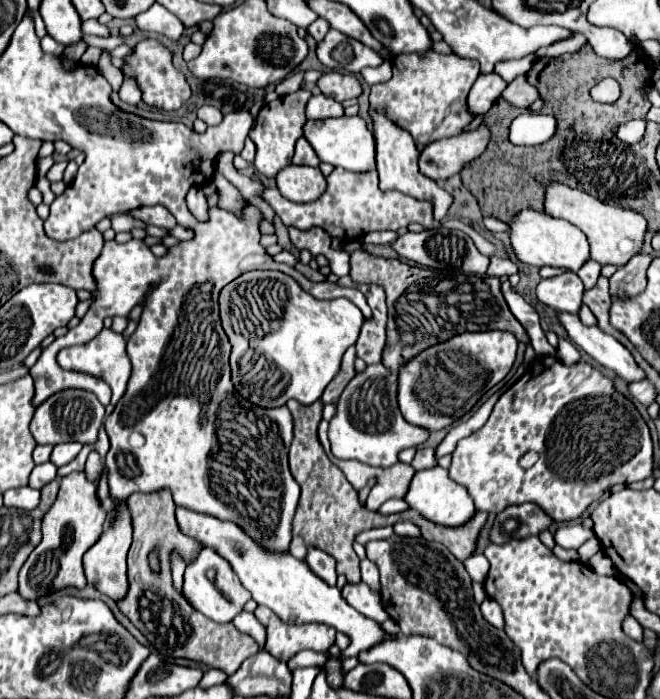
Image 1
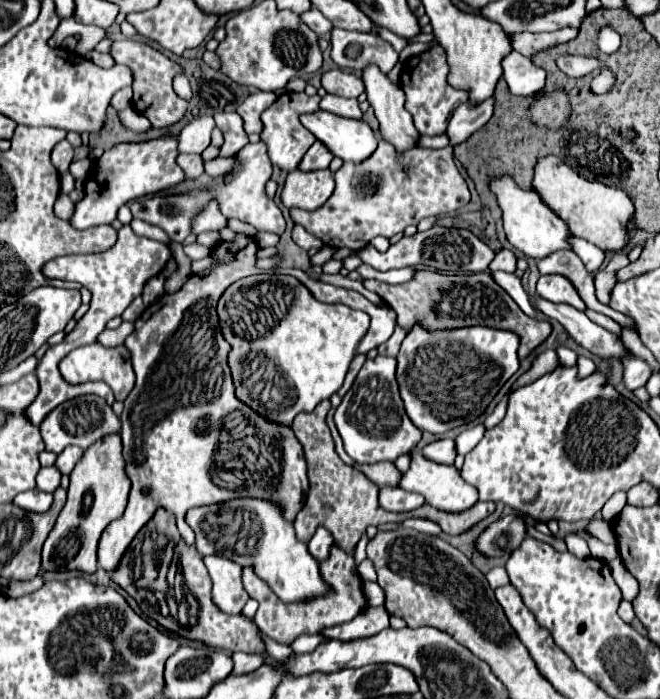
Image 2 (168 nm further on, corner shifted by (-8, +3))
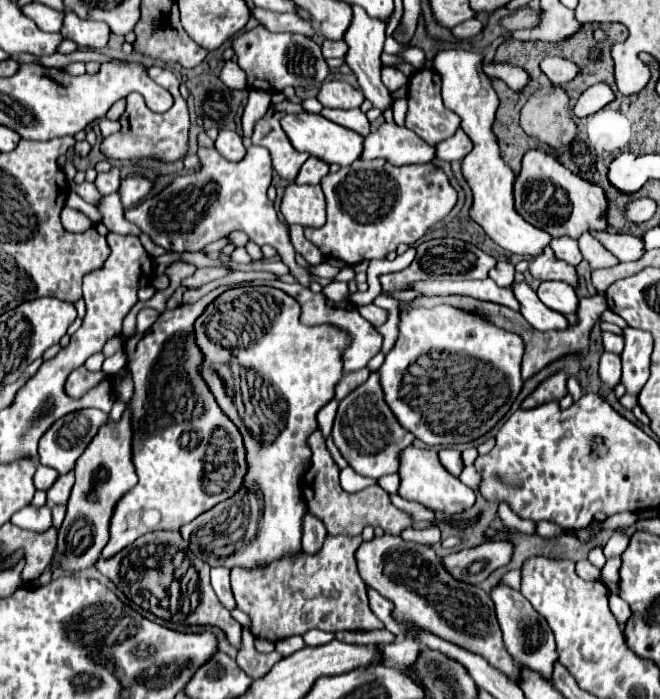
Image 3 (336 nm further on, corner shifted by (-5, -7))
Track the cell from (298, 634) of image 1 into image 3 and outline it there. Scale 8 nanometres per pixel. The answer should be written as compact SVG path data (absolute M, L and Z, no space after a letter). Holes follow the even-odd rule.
M326 537L322 551L314 555L302 553L302 559L290 559L290 563L272 563L266 571L246 571L246 569L232 569L232 593L236 599L238 609L242 609L252 619L252 633L258 639L280 641L292 635L304 635L310 629L324 629L324 631L368 631L378 629L382 623L370 611L366 585L356 567L356 549L360 547L362 537L346 539L346 537Z

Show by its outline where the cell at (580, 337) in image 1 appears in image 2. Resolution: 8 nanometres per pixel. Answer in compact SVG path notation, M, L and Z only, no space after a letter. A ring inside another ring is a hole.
M535 295L533 299L533 305L543 313L547 315L549 319L553 321L559 321L567 333L585 349L589 349L591 353L599 355L599 357L625 357L625 353L629 353L623 343L619 341L617 335L605 331L603 327L595 325L583 311L575 309L575 307L569 307L565 303L551 303L551 301L545 301L543 297Z

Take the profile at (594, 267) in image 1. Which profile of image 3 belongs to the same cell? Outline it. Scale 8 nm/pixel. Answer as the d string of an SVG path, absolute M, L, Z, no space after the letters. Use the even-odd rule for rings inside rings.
M562 237L562 239L552 239L550 243L552 251L556 253L558 259L566 261L568 265L576 267L580 261L582 261L582 253L580 253L580 247L578 247L578 241L570 239L570 237Z

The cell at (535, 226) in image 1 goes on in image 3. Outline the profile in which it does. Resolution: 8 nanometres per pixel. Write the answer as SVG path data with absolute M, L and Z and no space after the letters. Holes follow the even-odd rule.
M442 49L432 59L434 69L442 77L444 105L452 109L456 115L460 115L462 129L474 143L474 149L462 159L462 173L474 193L470 217L502 249L516 255L536 257L550 245L552 237L546 231L532 227L514 207L514 181L516 179L510 167L506 167L506 163L502 161L498 143L492 135L492 121L498 109L498 95L492 87L490 77L482 71L482 61L484 61L482 53L466 51L466 49Z

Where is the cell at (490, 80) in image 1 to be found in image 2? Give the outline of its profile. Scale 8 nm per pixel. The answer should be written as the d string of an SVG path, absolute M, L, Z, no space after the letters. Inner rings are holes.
M487 99L477 107L471 107L469 103L457 107L447 127L451 147L467 141L477 129L481 129L491 119L491 115L493 115L493 99Z

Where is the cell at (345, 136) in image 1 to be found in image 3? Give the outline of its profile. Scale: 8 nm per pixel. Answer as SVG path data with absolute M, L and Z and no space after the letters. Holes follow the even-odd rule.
M312 113L286 115L282 119L282 127L298 151L306 151L314 157L320 157L326 163L338 163L340 167L352 165L362 155L362 149L364 149L364 137L362 135L358 135L358 133L354 133L342 125L336 125L328 119L324 119L322 115L312 115Z

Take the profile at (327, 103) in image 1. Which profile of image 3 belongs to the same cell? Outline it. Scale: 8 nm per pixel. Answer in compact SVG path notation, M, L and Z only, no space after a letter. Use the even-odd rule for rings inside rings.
M322 109L320 115L342 125L342 127L348 127L348 129L360 133L362 137L366 137L370 133L370 123L360 109L348 109L348 111L344 111L344 109Z

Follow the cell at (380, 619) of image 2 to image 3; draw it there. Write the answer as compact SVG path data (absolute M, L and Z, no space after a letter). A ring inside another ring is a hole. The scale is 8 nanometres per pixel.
M308 631L302 635L306 645L324 645L324 643L330 643L334 639L334 633L326 633L326 631Z

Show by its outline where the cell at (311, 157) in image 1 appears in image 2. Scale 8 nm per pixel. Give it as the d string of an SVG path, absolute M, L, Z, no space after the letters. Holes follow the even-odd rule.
M315 141L315 145L305 153L305 157L301 159L299 163L299 169L301 171L317 171L317 169L327 169L329 163L331 163L333 155L331 151L321 143L321 141Z

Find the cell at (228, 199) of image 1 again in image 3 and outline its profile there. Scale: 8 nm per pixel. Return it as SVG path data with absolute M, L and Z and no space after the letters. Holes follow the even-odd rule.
M252 145L248 149L248 153L244 155L242 161L234 163L224 159L216 149L198 149L198 157L202 161L202 169L198 173L188 173L182 177L176 177L172 181L172 185L168 185L162 193L144 199L142 203L126 209L126 219L132 221L134 225L138 225L144 233L148 233L154 243L162 245L164 249L172 249L172 251L200 251L204 245L208 245L210 241L218 241L224 235L228 235L234 229L244 231L254 243L262 245L272 245L280 255L282 261L290 267L292 275L298 279L298 283L302 283L304 287L310 285L310 279L306 275L306 269L298 267L294 261L294 247L288 241L288 229L286 225L278 219L272 201L266 197L266 189L272 183L272 163L270 163L270 153L264 147L256 147Z

